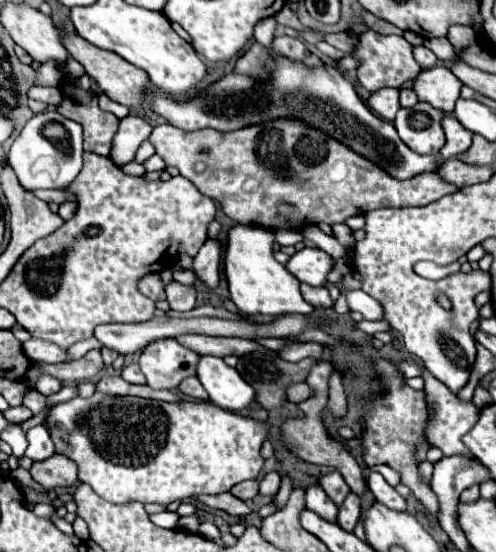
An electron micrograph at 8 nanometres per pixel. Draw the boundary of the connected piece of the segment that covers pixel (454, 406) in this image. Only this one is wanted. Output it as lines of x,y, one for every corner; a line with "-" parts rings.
424,369
424,391
426,391
426,401
428,401
428,407
432,407
432,411
436,413
436,419
434,421
428,421
428,439
432,445
436,445
438,449
442,449
444,455
460,455
460,457
468,457
468,459
474,459
474,455
470,453
468,447
464,447
464,443
460,441
460,437
464,433
468,433
472,429
472,425
476,425
478,421
478,409
472,401
462,401
456,393
452,393
444,383
440,383
436,377
432,377
426,369

